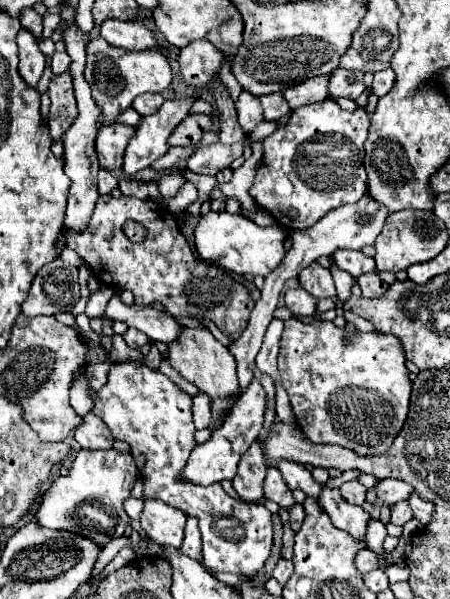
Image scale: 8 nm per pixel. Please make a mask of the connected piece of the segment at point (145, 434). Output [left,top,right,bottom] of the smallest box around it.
[93,363,273,575]

